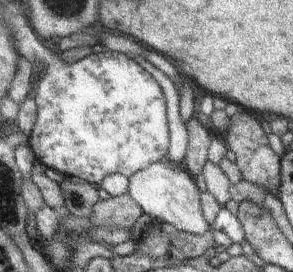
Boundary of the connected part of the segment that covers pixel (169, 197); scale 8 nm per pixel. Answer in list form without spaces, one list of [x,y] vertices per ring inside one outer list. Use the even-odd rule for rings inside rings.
[[[161,161],[147,170],[138,172],[132,176],[129,193],[142,205],[145,212],[151,217],[165,223],[171,223],[179,230],[187,231],[196,235],[206,235],[212,232],[213,226],[206,219],[202,192],[197,186],[195,177],[185,167],[179,167],[173,162]]]

